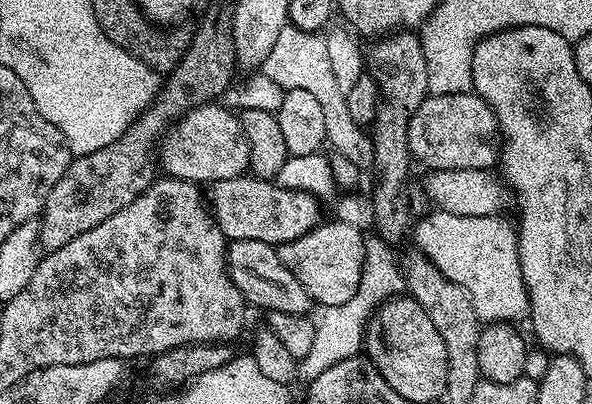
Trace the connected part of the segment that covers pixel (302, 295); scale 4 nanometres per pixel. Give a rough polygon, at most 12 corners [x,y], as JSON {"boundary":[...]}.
{"boundary":[[230,241],[227,273],[252,309],[306,316],[309,290],[274,244]]}

